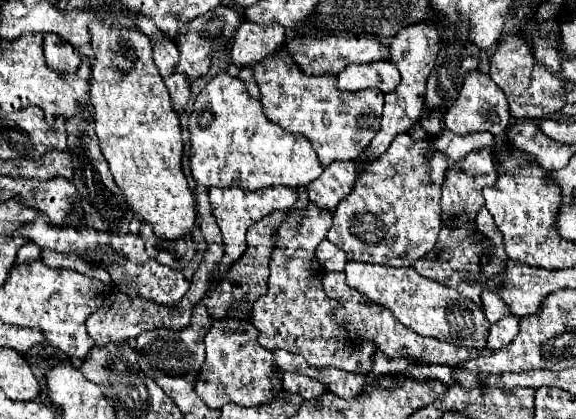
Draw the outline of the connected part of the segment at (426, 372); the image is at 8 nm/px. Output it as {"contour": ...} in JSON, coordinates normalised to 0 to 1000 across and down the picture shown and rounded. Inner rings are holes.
{"contour":[[[738,871],[734,881],[714,881],[710,876],[696,895],[720,900],[724,909],[734,909],[734,905],[762,905],[773,919],[786,919],[790,914],[790,900],[783,900],[783,881],[776,881],[776,871]]]}

